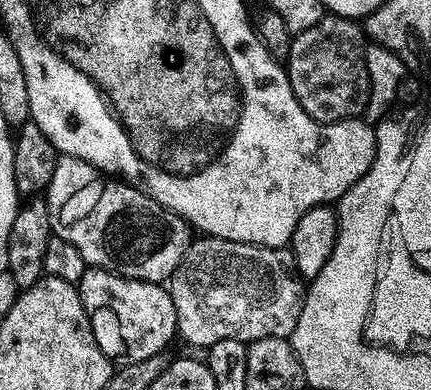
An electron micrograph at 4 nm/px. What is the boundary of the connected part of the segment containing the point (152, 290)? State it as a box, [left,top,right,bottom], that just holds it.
[78,268,178,361]

